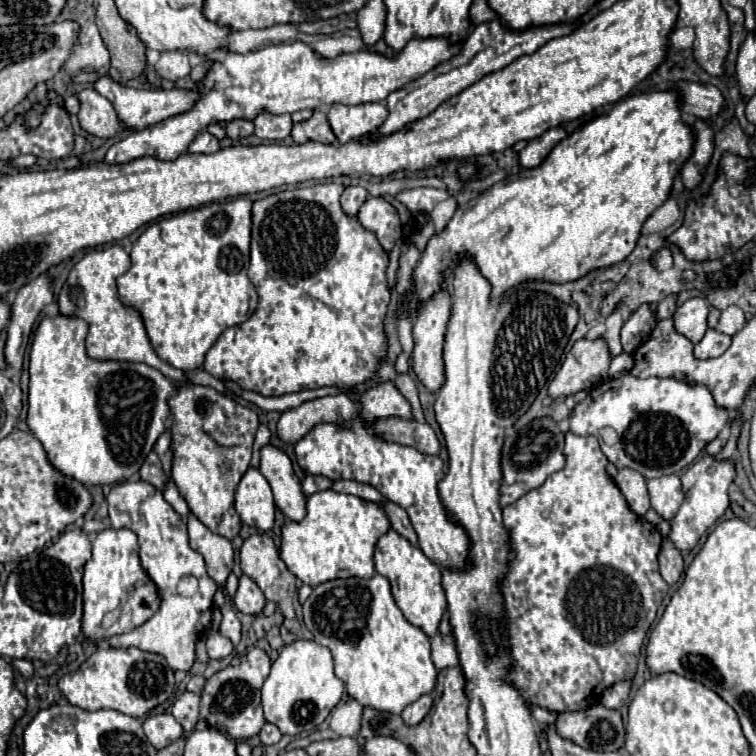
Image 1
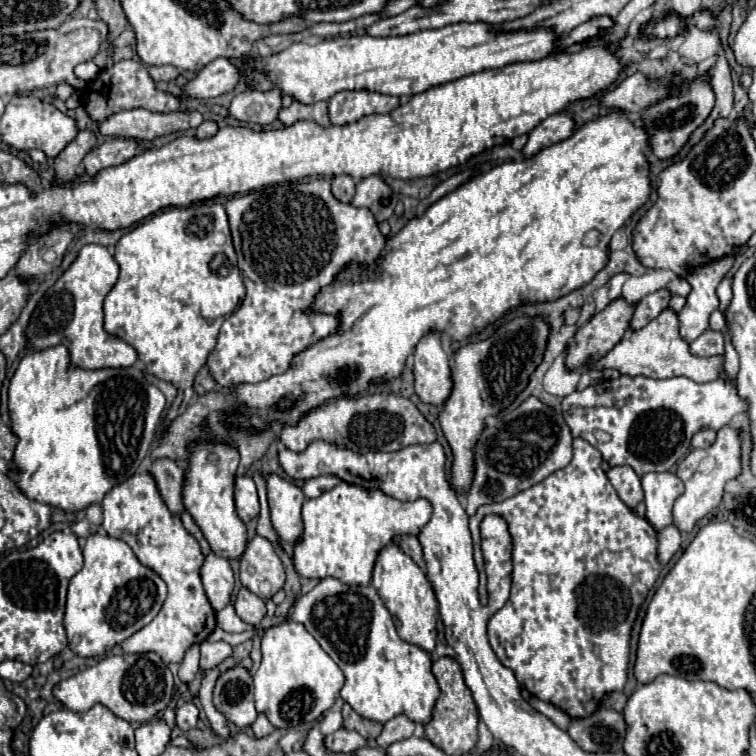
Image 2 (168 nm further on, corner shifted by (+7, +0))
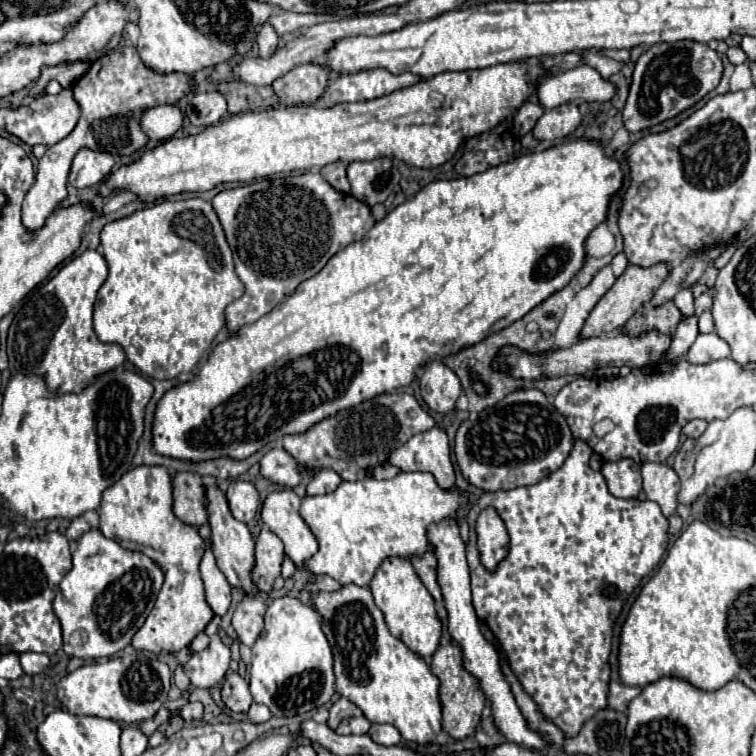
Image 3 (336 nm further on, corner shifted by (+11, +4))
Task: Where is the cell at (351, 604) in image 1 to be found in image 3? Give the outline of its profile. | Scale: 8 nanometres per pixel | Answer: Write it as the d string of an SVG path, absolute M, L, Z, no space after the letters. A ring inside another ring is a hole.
M348 584L338 592L318 592L312 606L322 614L322 628L334 652L334 672L336 672L336 690L356 704L370 722L392 724L406 742L416 742L418 746L428 746L436 742L436 736L442 732L442 704L438 696L438 678L430 672L424 658L410 652L406 644L394 638L388 632L382 612L372 600L368 588Z

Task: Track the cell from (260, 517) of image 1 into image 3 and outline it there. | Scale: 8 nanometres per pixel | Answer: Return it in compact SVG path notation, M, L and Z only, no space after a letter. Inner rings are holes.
M236 480L228 486L226 498L228 498L230 512L236 520L248 524L256 516L258 506L260 506L260 496L258 496L258 490L254 488L254 484L250 484L246 480Z

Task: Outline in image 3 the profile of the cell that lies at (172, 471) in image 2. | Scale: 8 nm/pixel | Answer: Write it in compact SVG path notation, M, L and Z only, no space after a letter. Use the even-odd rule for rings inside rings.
M174 472L174 514L192 526L208 526L206 484L192 472Z

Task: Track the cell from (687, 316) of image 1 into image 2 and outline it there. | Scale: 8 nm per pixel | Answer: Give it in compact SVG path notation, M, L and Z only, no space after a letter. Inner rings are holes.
M724 256L706 266L690 270L686 280L692 286L692 292L686 298L686 306L678 312L680 334L686 342L696 340L708 328L708 316L718 308L716 286L732 270L734 256Z

